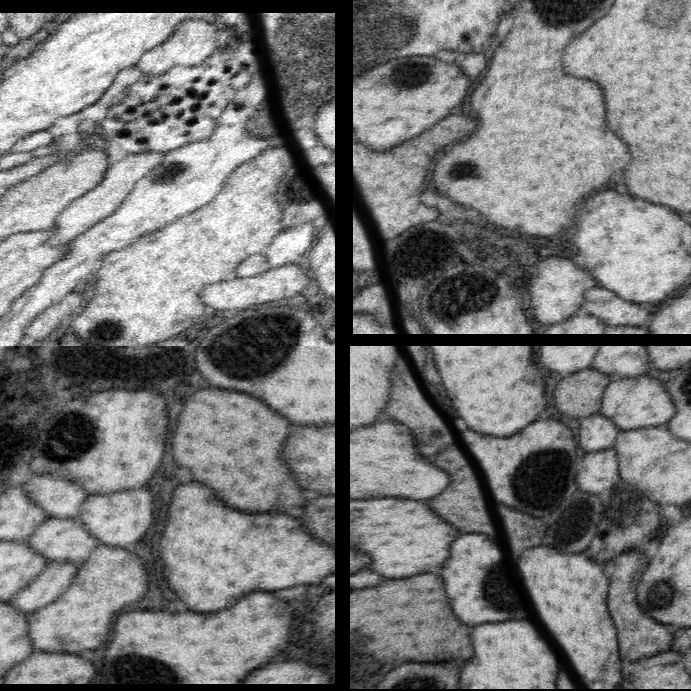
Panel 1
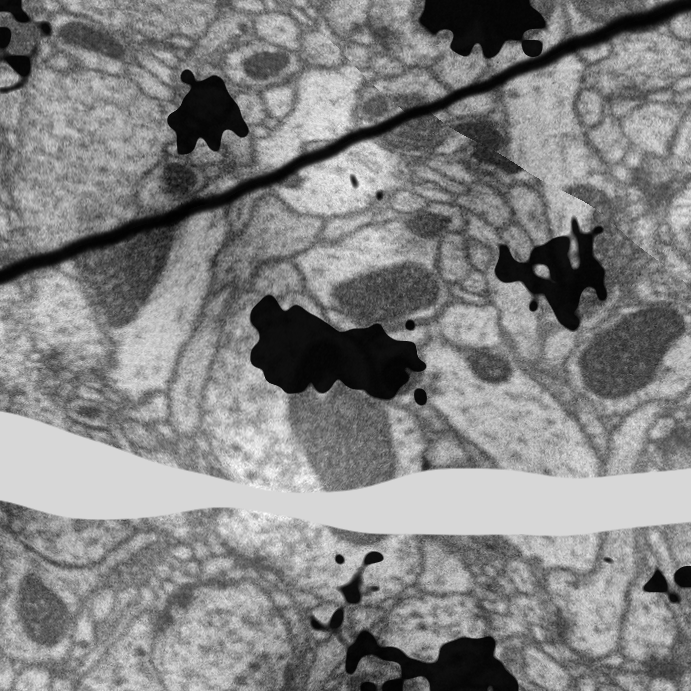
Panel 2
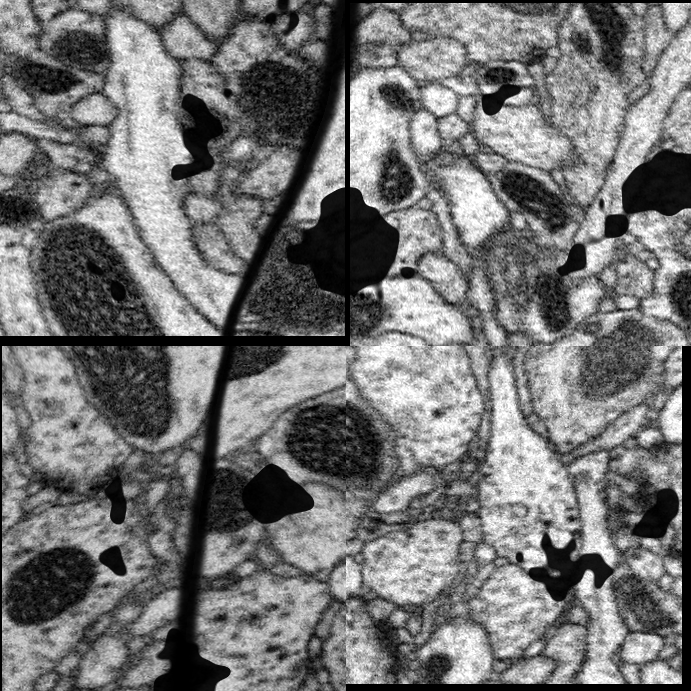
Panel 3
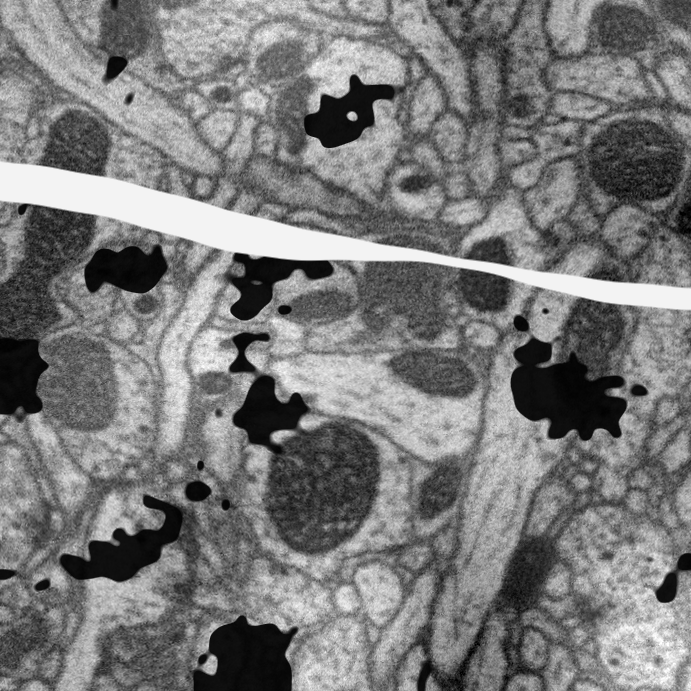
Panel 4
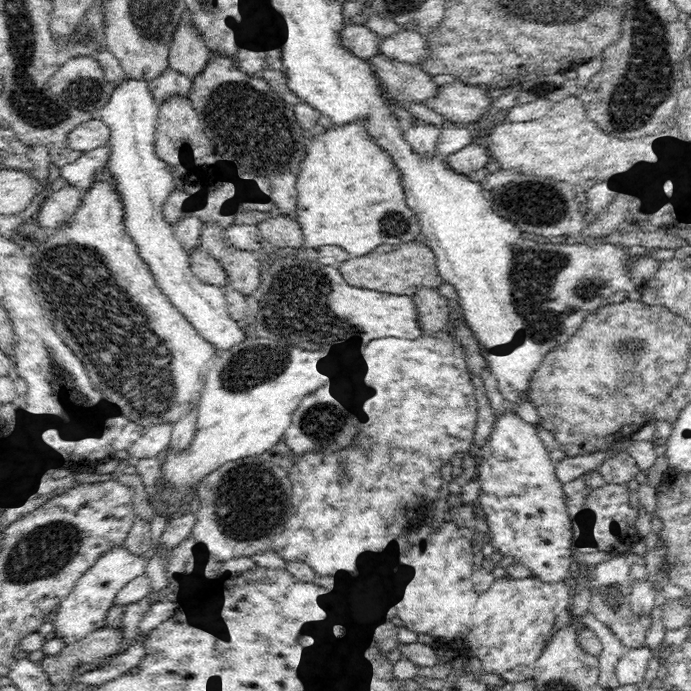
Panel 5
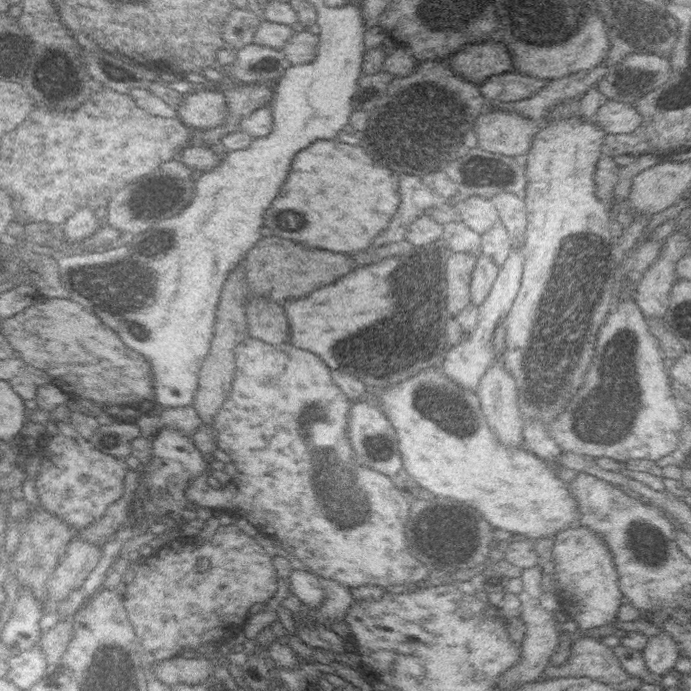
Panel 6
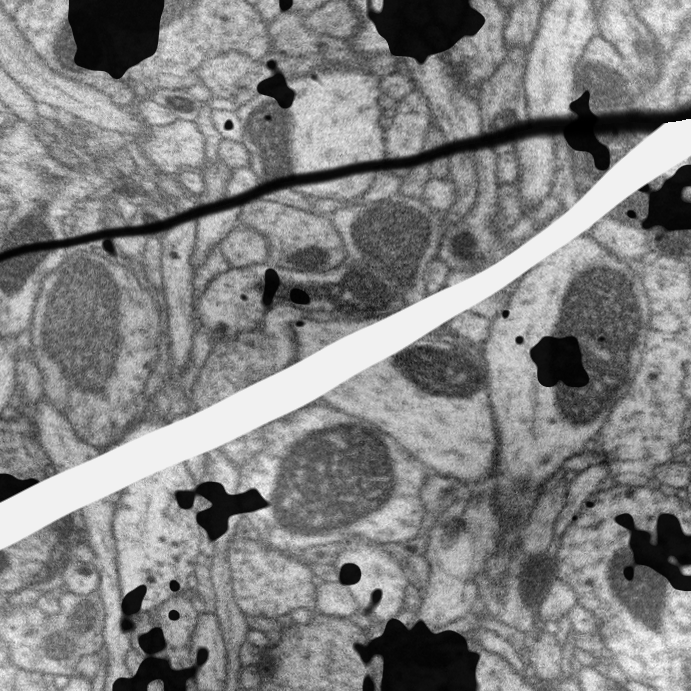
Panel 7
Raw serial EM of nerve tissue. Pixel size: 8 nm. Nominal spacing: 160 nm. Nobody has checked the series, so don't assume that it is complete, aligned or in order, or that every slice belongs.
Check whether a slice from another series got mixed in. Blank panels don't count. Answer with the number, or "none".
1

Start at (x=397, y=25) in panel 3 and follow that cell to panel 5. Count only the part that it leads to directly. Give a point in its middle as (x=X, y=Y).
(x=406, y=84)

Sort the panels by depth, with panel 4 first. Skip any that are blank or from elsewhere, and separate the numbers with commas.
4, 7, 3, 5, 6, 2

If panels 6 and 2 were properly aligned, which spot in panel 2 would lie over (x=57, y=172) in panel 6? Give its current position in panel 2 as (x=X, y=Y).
(x=75, y=173)

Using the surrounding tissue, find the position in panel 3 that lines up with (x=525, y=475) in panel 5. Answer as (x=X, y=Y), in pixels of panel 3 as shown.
(x=527, y=470)

